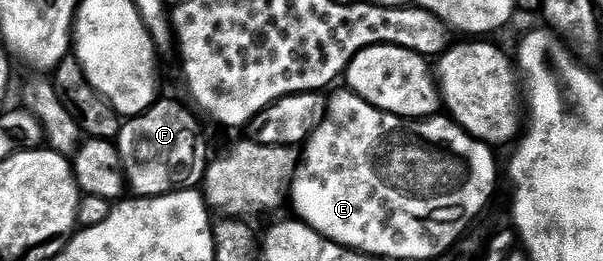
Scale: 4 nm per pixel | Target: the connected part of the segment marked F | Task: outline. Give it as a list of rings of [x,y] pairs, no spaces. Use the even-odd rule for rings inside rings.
[[[156,100],[143,113],[122,122],[117,138],[123,170],[127,175],[129,189],[135,197],[160,197],[175,193],[178,189],[193,189],[202,186],[203,176],[207,173],[209,156],[199,121],[179,101]]]

